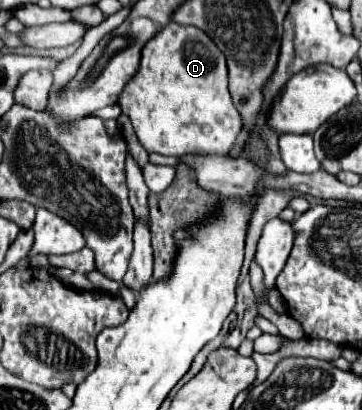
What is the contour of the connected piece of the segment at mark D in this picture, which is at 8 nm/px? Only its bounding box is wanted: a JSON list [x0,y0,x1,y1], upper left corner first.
[118,22,240,156]

